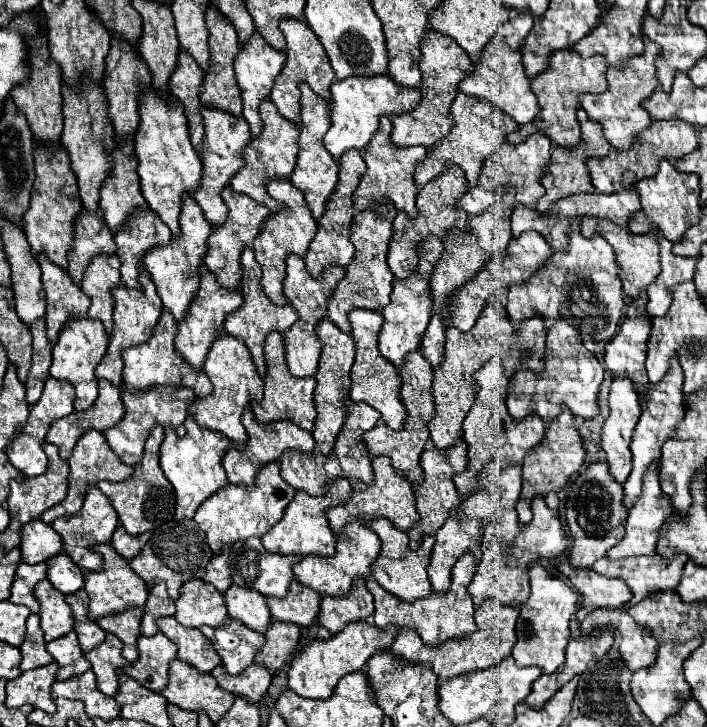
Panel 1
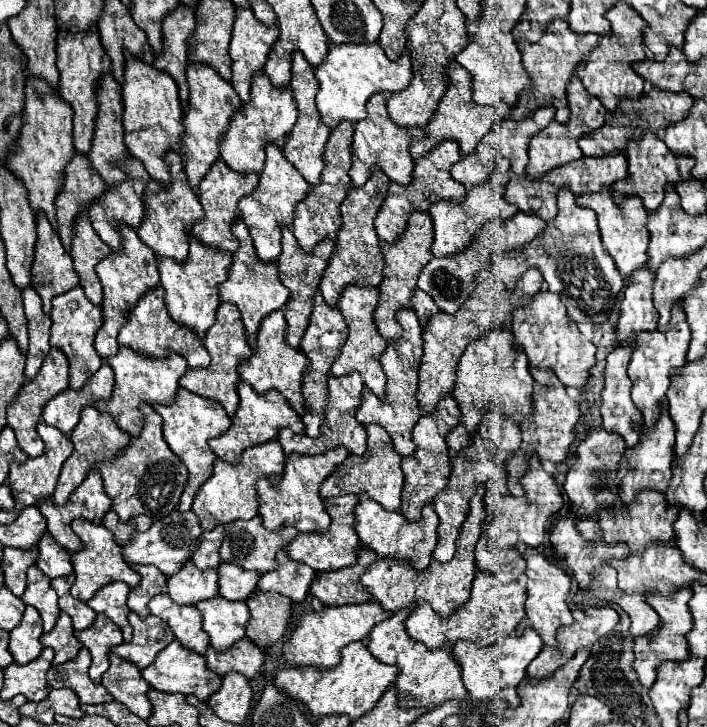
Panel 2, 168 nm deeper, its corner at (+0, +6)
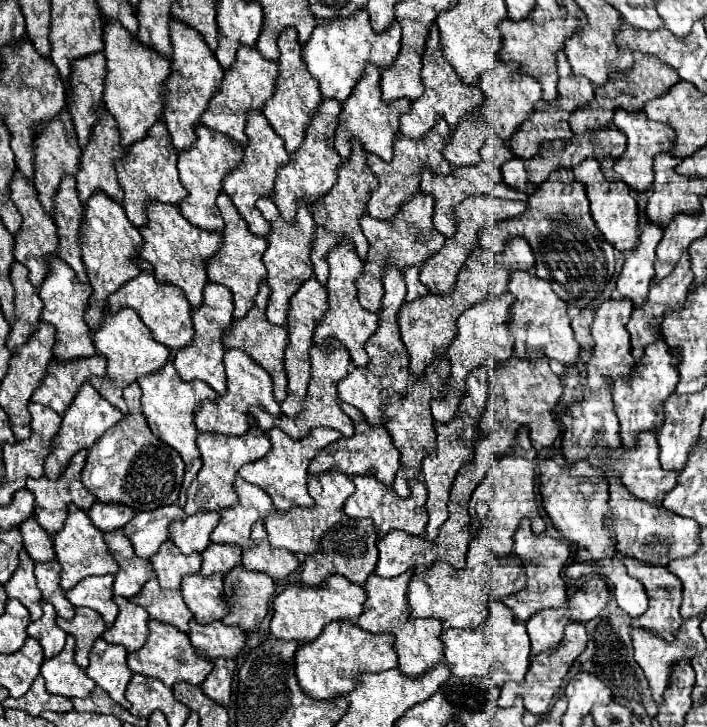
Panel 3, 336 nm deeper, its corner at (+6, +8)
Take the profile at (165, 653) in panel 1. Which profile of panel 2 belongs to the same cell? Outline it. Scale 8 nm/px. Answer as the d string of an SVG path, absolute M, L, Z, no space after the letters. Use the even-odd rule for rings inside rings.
M131 612L129 624L133 626L133 640L115 646L111 652L127 662L133 662L139 670L143 670L155 660L155 656L165 646L171 644L175 636L171 634L169 626L161 618L151 614L141 620L137 614Z

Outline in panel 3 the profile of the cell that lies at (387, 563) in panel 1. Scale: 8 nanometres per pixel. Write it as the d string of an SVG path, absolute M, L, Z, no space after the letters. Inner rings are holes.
M363 474L363 476L353 476L351 478L355 484L355 494L351 494L343 506L345 514L349 518L371 518L375 528L379 530L379 538L385 536L391 528L401 528L403 532L411 536L421 536L425 534L427 526L427 512L425 512L425 500L427 500L427 488L421 480L413 478L409 480L409 490L411 494L407 498L399 498L393 488L385 486L379 482L373 474Z

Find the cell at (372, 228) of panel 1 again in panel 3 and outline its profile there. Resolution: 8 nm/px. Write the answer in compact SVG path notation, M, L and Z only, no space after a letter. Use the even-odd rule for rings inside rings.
M353 140L353 148L351 148L351 158L343 160L341 166L337 168L337 184L325 194L321 196L317 202L311 204L311 216L315 220L315 238L313 238L313 246L311 246L311 262L313 262L313 272L315 278L325 284L327 282L327 252L337 246L341 242L343 236L347 236L349 240L353 240L355 244L355 252L361 260L365 260L367 256L367 248L369 242L363 236L361 228L359 228L359 218L365 214L365 204L371 196L371 190L377 186L377 178L373 178L373 172L369 170L367 162L365 162L365 150L363 144L359 140Z

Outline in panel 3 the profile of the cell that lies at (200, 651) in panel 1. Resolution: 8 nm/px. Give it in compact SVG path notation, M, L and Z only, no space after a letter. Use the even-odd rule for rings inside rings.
M155 578L149 580L141 588L141 592L131 598L131 602L143 606L149 612L149 616L159 622L171 624L171 626L179 628L181 632L189 630L189 620L193 618L193 614L185 606L181 592L179 590L165 592Z

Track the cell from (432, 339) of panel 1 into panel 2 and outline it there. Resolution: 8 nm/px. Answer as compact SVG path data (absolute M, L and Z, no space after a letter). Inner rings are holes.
M417 290L417 294L413 296L413 308L415 308L415 314L417 314L417 318L419 318L419 322L421 322L423 328L427 328L427 322L429 322L429 318L431 318L433 314L441 312L441 310L435 306L435 302L433 302L425 292L421 292L421 290Z

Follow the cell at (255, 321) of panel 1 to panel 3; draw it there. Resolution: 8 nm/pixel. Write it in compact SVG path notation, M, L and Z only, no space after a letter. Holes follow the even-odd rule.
M221 192L217 196L217 208L225 220L225 228L223 228L223 242L221 242L221 248L217 254L213 254L209 260L207 260L207 276L209 280L217 282L217 284L223 284L227 286L231 292L233 292L233 304L235 304L235 312L233 312L233 318L243 318L249 308L253 306L253 298L255 294L259 292L259 282L267 278L267 270L263 266L263 260L261 256L265 254L267 250L267 238L265 236L255 236L253 232L249 232L249 228L245 226L245 220L239 216L237 208L233 206L231 198Z

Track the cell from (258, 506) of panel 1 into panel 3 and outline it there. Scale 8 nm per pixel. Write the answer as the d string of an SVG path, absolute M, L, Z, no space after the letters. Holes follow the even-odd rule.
M249 418L247 434L225 436L225 434L215 434L215 432L199 432L197 448L201 452L203 466L201 466L197 478L187 488L187 504L183 508L187 514L195 514L199 510L219 510L219 508L235 506L237 494L233 490L233 482L235 482L239 468L247 462L255 462L255 460L263 458L271 450L271 442L269 442L267 434L257 426L255 418Z

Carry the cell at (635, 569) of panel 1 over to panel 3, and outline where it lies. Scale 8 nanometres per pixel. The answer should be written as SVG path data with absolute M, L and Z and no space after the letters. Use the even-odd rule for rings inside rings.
M641 432L641 436L637 436L637 448L633 448L633 452L625 452L625 448L621 448L621 444L609 452L609 456L593 456L589 458L593 462L593 466L601 468L603 472L607 470L617 470L621 472L621 480L623 484L641 500L649 502L649 504L661 504L665 492L673 490L677 484L677 472L665 472L657 460L657 434L655 432Z

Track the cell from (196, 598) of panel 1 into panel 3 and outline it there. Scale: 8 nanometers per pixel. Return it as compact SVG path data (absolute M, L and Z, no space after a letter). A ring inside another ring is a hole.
M167 540L159 548L157 556L153 556L151 566L157 574L161 588L177 590L181 586L181 578L185 574L197 574L201 570L201 554L199 552L181 554L177 550L177 546L171 540Z

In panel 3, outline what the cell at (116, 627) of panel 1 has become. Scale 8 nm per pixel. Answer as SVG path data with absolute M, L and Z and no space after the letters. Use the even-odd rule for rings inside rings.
M113 574L107 576L89 576L81 580L81 584L73 586L69 592L65 592L67 600L77 608L93 608L95 612L101 614L107 626L111 626L119 614L117 604L113 602Z

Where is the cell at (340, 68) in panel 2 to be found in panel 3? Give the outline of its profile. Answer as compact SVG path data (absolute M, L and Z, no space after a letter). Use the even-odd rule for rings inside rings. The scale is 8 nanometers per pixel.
M359 10L353 12L353 16L349 18L317 20L311 38L303 44L303 60L311 76L319 82L323 98L337 98L339 102L345 102L349 92L361 78L363 66L367 62L373 62L379 68L385 68L393 64L399 48L401 48L401 26L397 24L397 20L393 20L393 24L385 32L373 32L367 10Z

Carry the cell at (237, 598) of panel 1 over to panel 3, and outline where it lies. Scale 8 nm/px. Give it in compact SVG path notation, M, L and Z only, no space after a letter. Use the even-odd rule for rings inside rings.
M209 544L205 552L201 552L203 564L201 564L201 574L211 576L211 574L225 574L233 566L241 564L241 548L235 544Z

